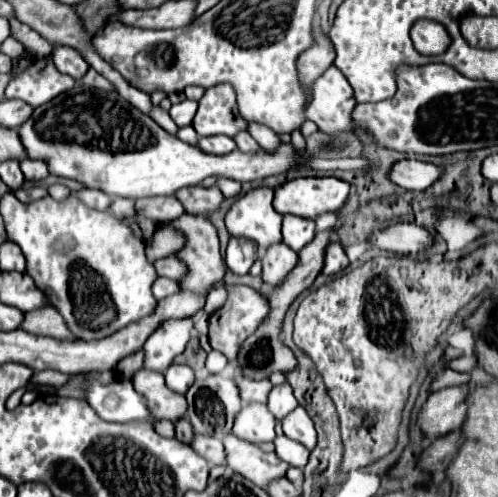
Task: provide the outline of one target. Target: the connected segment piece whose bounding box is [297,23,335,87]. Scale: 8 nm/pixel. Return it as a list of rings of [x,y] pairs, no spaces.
[[[315,23],[315,45],[307,49],[297,61],[297,69],[301,73],[301,79],[305,81],[305,87],[309,87],[311,81],[315,81],[315,77],[319,77],[333,63],[333,59],[333,45],[327,37],[323,37],[319,23]]]

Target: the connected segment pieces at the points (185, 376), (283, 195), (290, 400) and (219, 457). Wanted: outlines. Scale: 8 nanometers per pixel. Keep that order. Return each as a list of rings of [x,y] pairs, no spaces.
[[[171,365],[165,371],[165,379],[167,379],[169,389],[185,395],[187,389],[191,387],[191,381],[195,381],[195,375],[191,369],[187,369],[187,365]]]
[[[301,177],[291,179],[275,189],[275,209],[281,215],[297,215],[303,219],[317,219],[323,213],[339,211],[349,197],[349,183],[335,177]]]
[[[283,383],[283,385],[275,385],[269,393],[269,399],[267,399],[267,405],[271,409],[271,413],[275,415],[277,421],[281,421],[287,413],[291,413],[291,409],[297,407],[297,399],[293,397],[293,389],[289,383]]]
[[[195,433],[195,435],[193,435],[193,441],[191,441],[191,447],[193,447],[201,457],[205,457],[211,465],[219,465],[219,463],[223,463],[223,459],[225,459],[223,443],[221,443],[217,437],[207,437],[207,435]]]

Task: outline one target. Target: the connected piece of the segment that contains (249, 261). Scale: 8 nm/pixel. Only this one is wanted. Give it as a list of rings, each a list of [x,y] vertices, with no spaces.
[[[231,237],[225,253],[225,263],[235,275],[247,275],[255,259],[257,259],[257,245],[253,241]]]

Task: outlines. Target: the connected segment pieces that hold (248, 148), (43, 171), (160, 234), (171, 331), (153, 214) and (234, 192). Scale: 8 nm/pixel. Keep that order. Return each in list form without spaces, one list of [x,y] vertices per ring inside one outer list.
[[[239,133],[239,137],[235,137],[235,143],[237,143],[239,151],[243,151],[243,153],[257,153],[261,149],[259,143],[249,133]]]
[[[23,159],[21,161],[21,171],[25,173],[27,181],[41,181],[49,177],[49,169],[45,161],[35,161],[35,159]]]
[[[163,225],[147,241],[147,255],[151,257],[151,261],[157,261],[159,257],[179,253],[185,247],[185,243],[187,243],[187,237],[179,229],[171,225]]]
[[[193,317],[167,319],[155,333],[145,341],[145,365],[149,369],[159,369],[161,373],[173,363],[177,355],[183,353],[193,331]]]
[[[151,197],[151,199],[137,199],[137,213],[149,219],[161,219],[165,221],[175,221],[185,213],[185,207],[177,197]]]
[[[219,179],[219,189],[221,189],[221,193],[229,199],[229,197],[239,197],[239,193],[241,193],[241,183],[237,183],[237,181],[233,181],[233,179]]]

